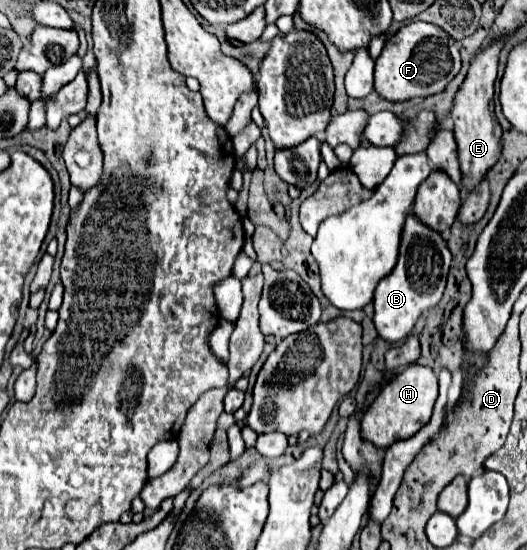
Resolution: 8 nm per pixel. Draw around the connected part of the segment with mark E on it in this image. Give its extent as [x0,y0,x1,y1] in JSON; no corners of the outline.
[450,41,502,193]

